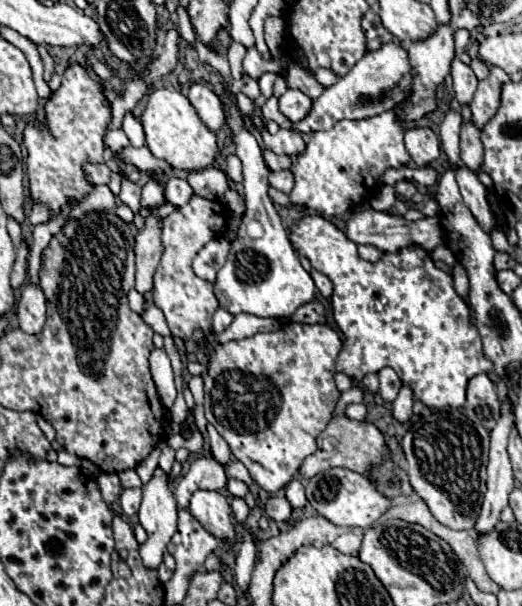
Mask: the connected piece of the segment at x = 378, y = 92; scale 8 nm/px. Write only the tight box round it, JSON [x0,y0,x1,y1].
[295,40,411,134]

